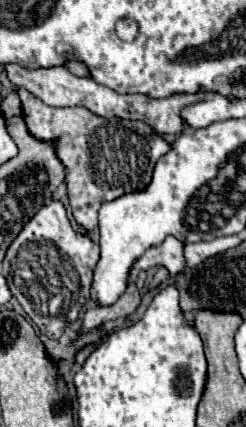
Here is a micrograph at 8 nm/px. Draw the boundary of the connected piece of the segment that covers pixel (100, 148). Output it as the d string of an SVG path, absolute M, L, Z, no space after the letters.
M18 89L18 95L28 131L42 141L58 139L58 157L68 169L70 207L78 225L86 229L94 229L96 225L96 201L114 201L124 193L144 189L150 183L156 161L170 149L170 143L142 121L108 125L108 119L84 107L50 107L26 89Z

